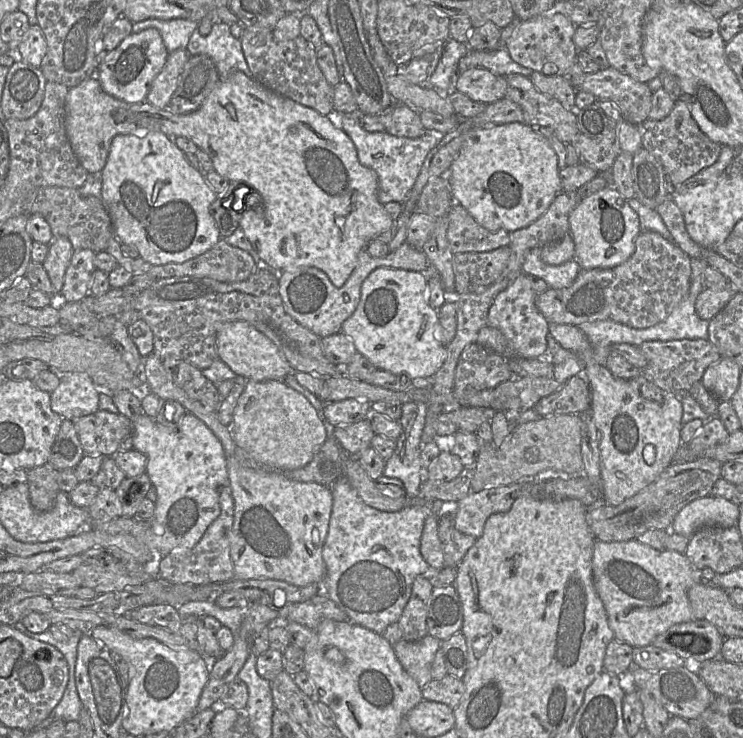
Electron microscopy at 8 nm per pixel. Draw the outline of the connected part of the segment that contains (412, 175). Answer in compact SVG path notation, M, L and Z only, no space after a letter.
M332 111L326 115L335 127L342 129L353 141L359 162L373 169L379 179L378 200L385 205L390 202L402 204L412 190L428 153L440 142L442 134L438 131L426 131L418 138L405 138L387 132L368 132L360 124L358 114L342 114Z

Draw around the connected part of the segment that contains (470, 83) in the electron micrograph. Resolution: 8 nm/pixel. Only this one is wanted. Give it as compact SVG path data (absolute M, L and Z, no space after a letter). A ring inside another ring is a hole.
M475 67L459 73L455 89L474 101L488 105L505 98L507 81L505 76L493 74L482 67Z

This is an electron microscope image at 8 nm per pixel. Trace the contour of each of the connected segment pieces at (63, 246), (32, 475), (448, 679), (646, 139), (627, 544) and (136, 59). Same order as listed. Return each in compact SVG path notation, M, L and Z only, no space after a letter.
M66 237L55 238L49 245L47 257L42 265L51 280L55 294L61 292L65 273L74 251L71 242Z
M50 463L27 470L27 485L32 506L39 511L53 508L59 488L60 471Z
M447 674L442 679L432 679L421 693L423 700L444 703L454 710L462 701L465 686L461 679Z
M681 99L667 117L656 121L647 119L638 125L642 135L642 145L663 168L665 187L672 194L684 181L701 170L713 165L720 156L722 145L706 136L693 119L687 103Z
M637 540L596 541L592 554L592 574L594 587L608 617L608 625L618 642L633 648L644 647L671 626L694 620L687 592L694 584L703 582L701 570L696 569L684 553L655 550Z
M157 29L132 32L98 65L95 77L107 94L127 103L142 103L146 101L150 85L161 72L168 56L169 52Z

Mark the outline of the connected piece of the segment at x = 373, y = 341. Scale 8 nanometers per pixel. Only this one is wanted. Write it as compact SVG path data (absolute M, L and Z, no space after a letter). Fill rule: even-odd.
M378 268L363 282L360 303L342 325L342 334L349 337L358 353L379 370L404 374L416 382L431 382L447 358L447 347L439 339L438 311L428 303L428 276L425 272L394 268Z

